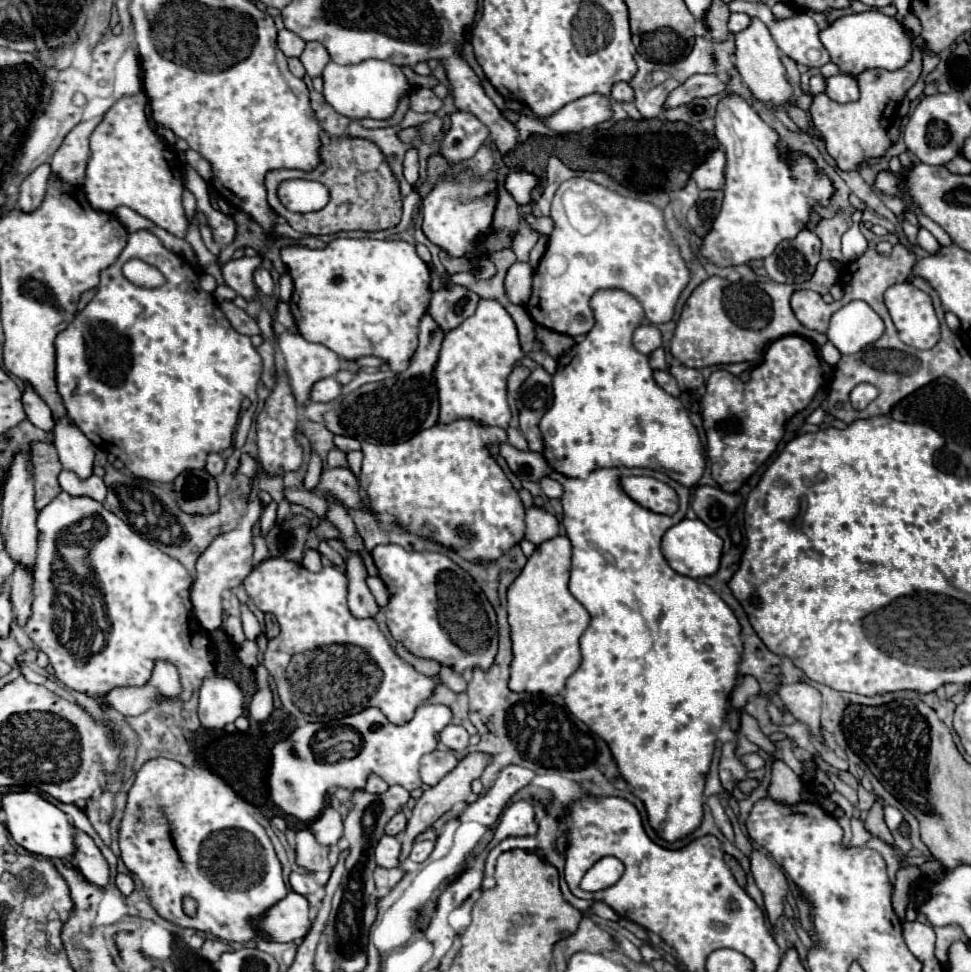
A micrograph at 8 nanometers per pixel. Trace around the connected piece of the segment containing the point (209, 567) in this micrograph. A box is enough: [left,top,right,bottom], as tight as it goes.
[190,490,264,632]

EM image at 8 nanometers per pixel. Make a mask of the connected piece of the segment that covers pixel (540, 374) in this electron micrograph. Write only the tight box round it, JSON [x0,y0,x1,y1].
[520,368,552,452]

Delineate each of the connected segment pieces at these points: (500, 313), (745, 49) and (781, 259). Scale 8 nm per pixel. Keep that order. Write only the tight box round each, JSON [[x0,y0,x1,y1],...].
[[434,298,524,428],[734,20,792,110],[764,228,820,284]]

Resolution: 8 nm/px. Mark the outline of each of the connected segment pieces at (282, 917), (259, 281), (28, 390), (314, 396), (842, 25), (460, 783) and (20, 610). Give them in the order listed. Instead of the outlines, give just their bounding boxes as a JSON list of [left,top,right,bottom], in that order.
[[250,890,310,942],[254,268,274,296],[22,386,54,432],[310,376,342,402],[820,10,912,74],[400,752,492,860],[10,564,34,626]]

